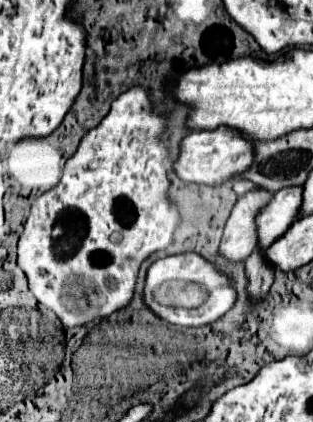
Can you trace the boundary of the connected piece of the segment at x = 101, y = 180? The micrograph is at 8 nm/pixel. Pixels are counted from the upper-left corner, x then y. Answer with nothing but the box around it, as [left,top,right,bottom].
[19,87,179,327]

